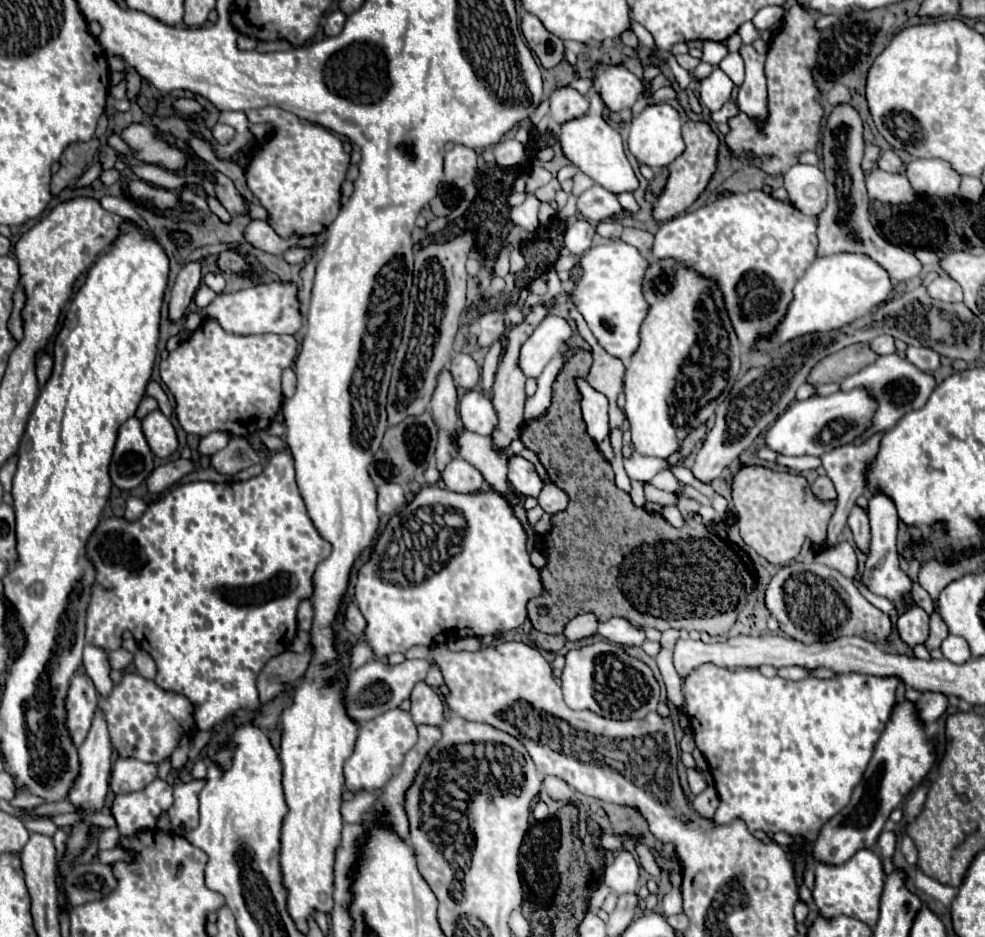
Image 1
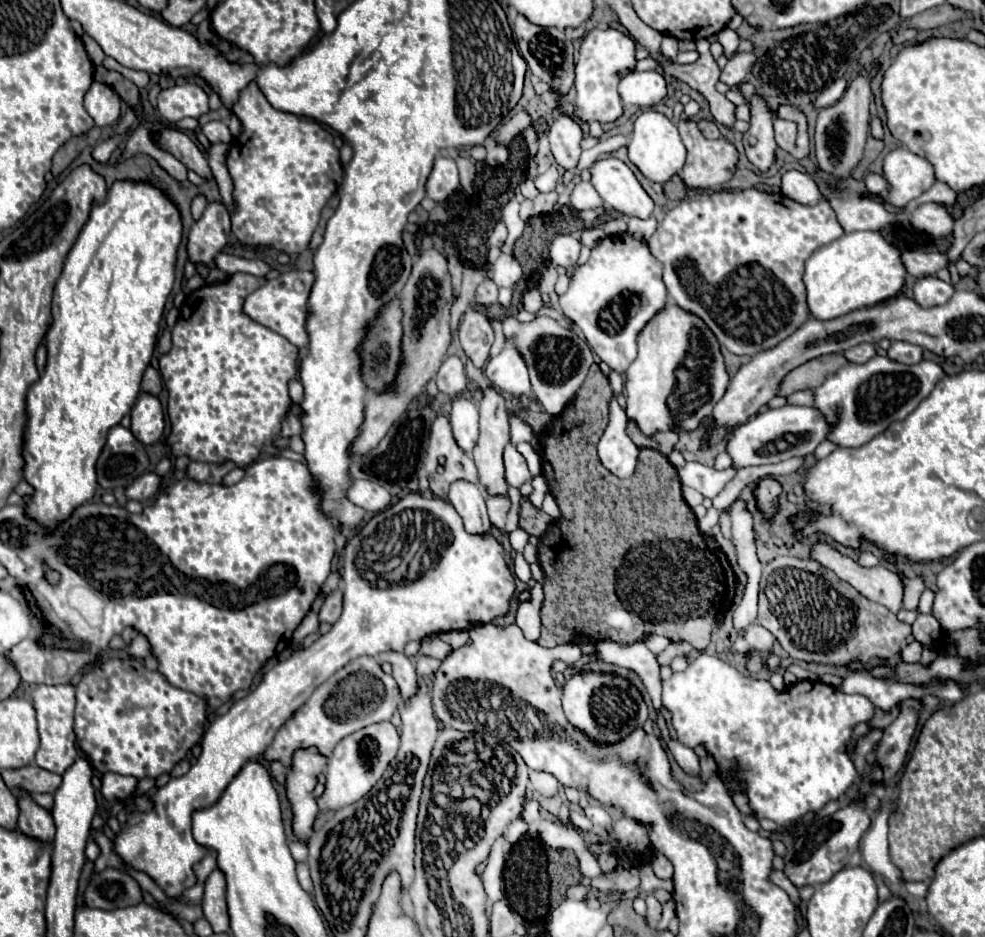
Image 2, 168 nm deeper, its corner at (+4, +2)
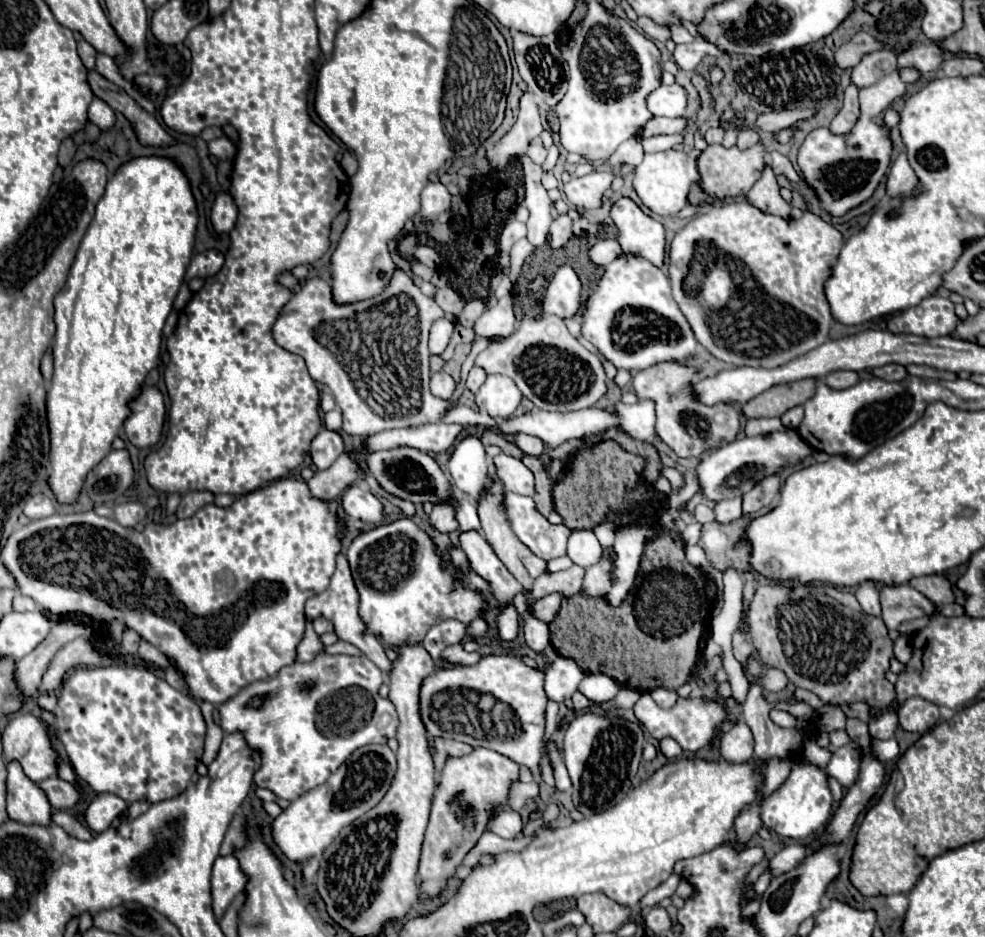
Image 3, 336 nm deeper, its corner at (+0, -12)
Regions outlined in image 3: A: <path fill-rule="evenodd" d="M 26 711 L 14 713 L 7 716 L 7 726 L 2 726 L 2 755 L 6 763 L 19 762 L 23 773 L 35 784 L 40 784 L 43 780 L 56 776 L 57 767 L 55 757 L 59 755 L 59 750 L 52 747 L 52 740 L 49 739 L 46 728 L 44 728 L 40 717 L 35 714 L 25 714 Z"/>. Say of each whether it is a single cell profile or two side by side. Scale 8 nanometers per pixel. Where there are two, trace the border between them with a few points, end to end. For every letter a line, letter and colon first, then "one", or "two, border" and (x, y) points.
A: one

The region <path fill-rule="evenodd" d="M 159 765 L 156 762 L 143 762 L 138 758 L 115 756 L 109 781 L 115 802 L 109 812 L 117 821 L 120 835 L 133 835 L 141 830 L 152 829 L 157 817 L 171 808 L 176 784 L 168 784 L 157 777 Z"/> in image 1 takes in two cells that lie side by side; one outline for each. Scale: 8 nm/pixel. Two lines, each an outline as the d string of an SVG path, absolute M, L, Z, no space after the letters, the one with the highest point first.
M115 756L109 781L113 795L138 792L157 779L159 763L143 762L133 757Z
M158 778L138 792L113 795L110 814L115 817L120 835L133 835L155 827L162 812L171 808L176 784Z

